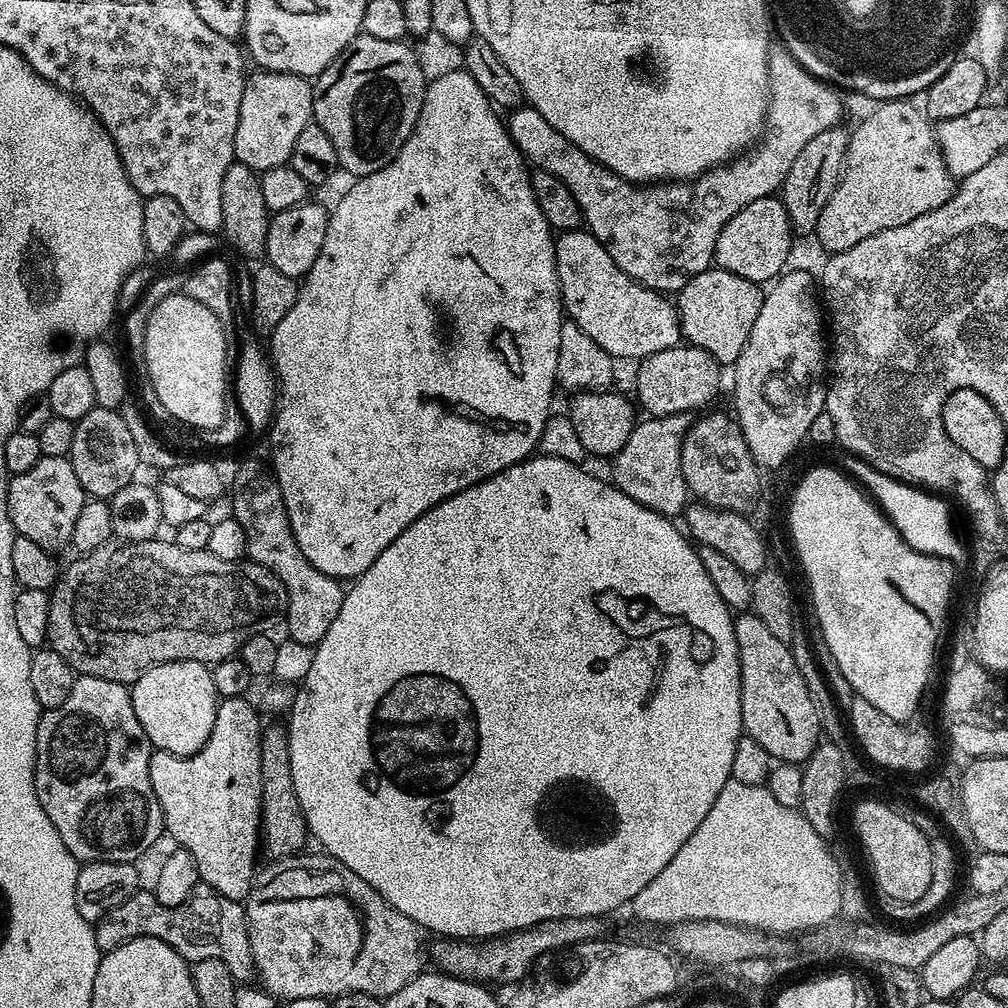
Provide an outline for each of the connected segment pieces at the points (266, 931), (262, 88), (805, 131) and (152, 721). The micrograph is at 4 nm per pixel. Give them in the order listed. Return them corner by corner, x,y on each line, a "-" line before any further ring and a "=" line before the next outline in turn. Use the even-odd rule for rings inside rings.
327,854
308,855
285,856
282,860
272,860
269,868
261,867
255,873
252,888
248,892
248,899
243,901
244,916
248,920
250,950
254,954
256,963
256,976
264,991
272,993
281,1001
318,998
319,996
335,998
344,996
347,992
361,992
377,998
387,998
398,994
398,990
402,990
402,986
406,986
413,978
421,975
422,969
425,967
423,964
424,960
426,964
426,944
420,941
422,929
413,920
406,918
406,914
394,910
394,906
390,906
390,902
386,902
386,898
382,898
382,894
378,894
378,890
374,890
374,886
362,882
362,878
358,878
358,874
348,871
332,856
=
256,70
247,77
238,110
238,130
234,138
236,160
262,173
267,168
288,164
298,134
312,120
313,85
305,77
289,72
=
771,45
768,49
768,115
764,117
758,143
747,154
717,164
715,168
701,172
691,182
660,182
655,186
644,187
631,180
624,180
602,167
597,160
589,158
565,136
558,134
558,130
554,130
554,126
550,126
550,122
546,122
546,118
542,118
542,114
530,106
515,109
509,115
512,117
507,117
506,127
516,149
533,169
549,172
566,182
570,194
574,194
578,202
587,231
592,233
592,237
631,280
637,280
644,287
661,294
676,294
686,286
686,282
690,282
692,276
713,267
716,243
730,218
734,218
738,210
750,206
750,202
773,195
783,184
794,158
802,154
802,146
806,146
810,138
822,134
822,130
830,130
841,123
841,97
828,96
828,92
816,84
816,77
808,80
808,75
803,67
796,68
796,64
792,64
792,60
780,52
779,46
=
175,660
165,664
156,664
148,668
130,688
134,714
138,714
138,722
142,722
142,730
152,743
153,749
169,752
175,756
193,756
210,738
214,730
214,718
218,695
212,681
212,668
193,660

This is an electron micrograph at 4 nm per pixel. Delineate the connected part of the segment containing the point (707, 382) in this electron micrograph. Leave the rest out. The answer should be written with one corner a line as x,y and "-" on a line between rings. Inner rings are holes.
677,346
675,348
667,348
666,350
662,350
658,354
654,354
653,356
645,356
643,360
639,361
638,367
640,368
636,372
636,396
635,399
638,401
640,399
640,404
645,408
647,415
649,417
653,416
673,416
674,414
678,414
679,412
686,412
689,414
695,413
695,408
704,408
707,409
712,399
716,396
716,391
720,388
720,372
722,372
721,365
717,364
716,359
713,358
710,354
706,354
706,350
702,350
701,348
694,348
691,346

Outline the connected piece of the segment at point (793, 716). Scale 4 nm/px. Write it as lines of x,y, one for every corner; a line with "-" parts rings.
749,610
739,613
734,620
734,638
738,642
738,658
740,659
740,697
742,698
742,722
744,723
744,732
754,738
754,742
760,743
763,748
772,755
773,761
783,762
785,764
803,765
804,761
810,758
810,754
816,749
817,744
822,740
822,729
820,727
820,715
812,701
810,690
806,686
806,682
802,678
802,674
798,670
798,666
792,657
792,650
789,645
782,642
782,638
774,635
767,626
762,622
762,618
758,618
755,612

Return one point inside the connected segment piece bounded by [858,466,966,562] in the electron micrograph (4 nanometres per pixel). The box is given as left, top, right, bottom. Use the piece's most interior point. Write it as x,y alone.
925,522

